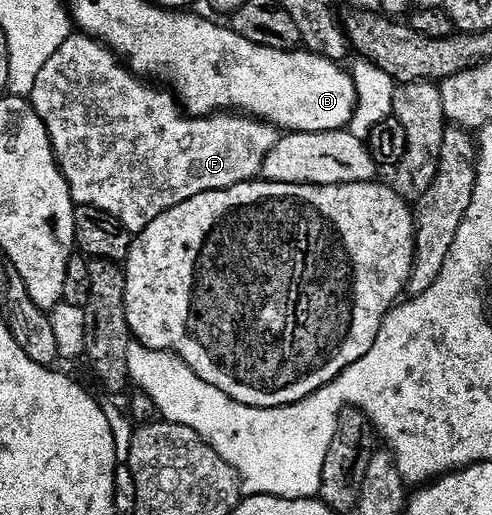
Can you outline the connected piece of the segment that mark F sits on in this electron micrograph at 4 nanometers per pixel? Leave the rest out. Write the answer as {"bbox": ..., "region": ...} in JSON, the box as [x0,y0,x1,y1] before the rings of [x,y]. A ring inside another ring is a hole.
{"bbox":[29,35,281,235],"region":[[[73,35],[57,47],[57,55],[41,67],[41,75],[37,75],[37,87],[33,87],[29,98],[31,105],[37,111],[41,123],[45,123],[45,131],[51,140],[51,149],[55,153],[55,162],[58,163],[60,171],[65,175],[69,183],[71,199],[76,206],[88,205],[97,207],[109,215],[116,217],[126,229],[133,235],[142,233],[157,215],[177,207],[177,203],[185,203],[193,199],[193,195],[201,195],[205,191],[217,191],[218,189],[228,189],[237,183],[256,180],[263,172],[265,155],[273,151],[275,144],[279,142],[281,133],[274,125],[267,124],[262,119],[256,119],[250,115],[236,115],[231,111],[220,111],[210,117],[192,117],[181,108],[178,100],[170,92],[158,93],[155,89],[150,89],[136,74],[132,73],[120,58],[116,57],[102,41],[96,41],[93,37],[86,35]]]}

